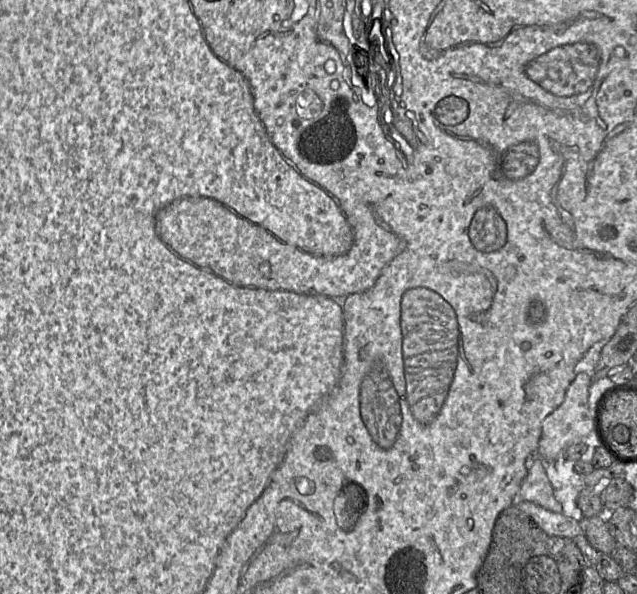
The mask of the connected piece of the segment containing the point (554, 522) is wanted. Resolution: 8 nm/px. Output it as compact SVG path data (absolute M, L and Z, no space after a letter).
M520 501L516 506L550 536L573 539L581 534L579 522L562 513L549 511L528 501Z

